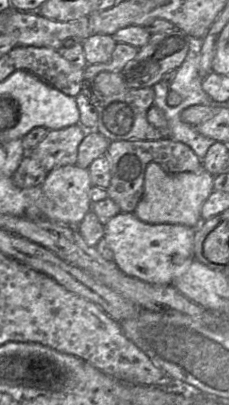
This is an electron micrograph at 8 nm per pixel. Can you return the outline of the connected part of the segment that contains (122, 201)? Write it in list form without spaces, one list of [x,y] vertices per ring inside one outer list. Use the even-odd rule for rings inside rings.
[[[168,137],[160,140],[112,141],[106,155],[110,163],[111,180],[106,191],[122,212],[132,213],[144,192],[145,170],[149,163],[157,163],[168,173],[199,172],[202,160],[186,144]]]

